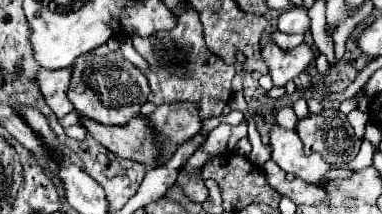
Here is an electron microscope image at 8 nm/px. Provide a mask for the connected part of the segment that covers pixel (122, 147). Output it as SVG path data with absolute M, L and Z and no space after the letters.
M81 116L81 124L99 144L103 144L113 154L141 162L149 168L159 166L159 150L153 144L151 128L147 128L141 116L131 118L127 126L103 126L101 122L95 122L85 116Z

